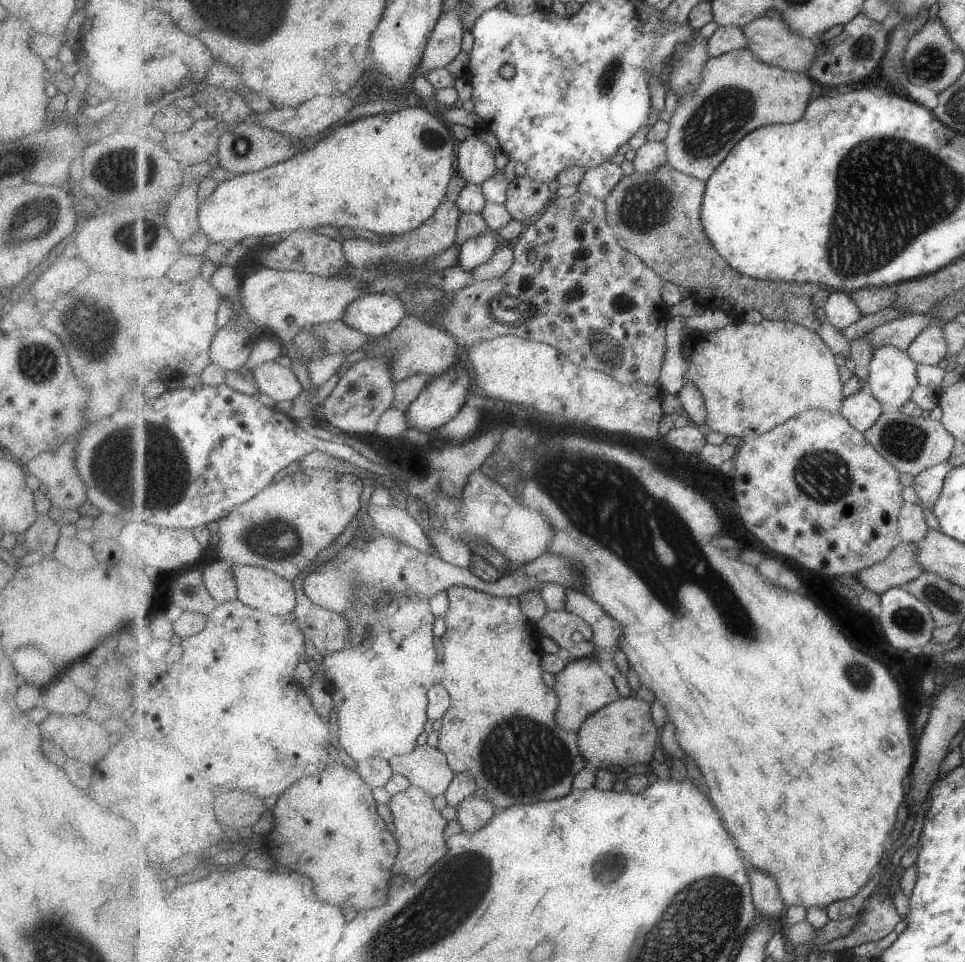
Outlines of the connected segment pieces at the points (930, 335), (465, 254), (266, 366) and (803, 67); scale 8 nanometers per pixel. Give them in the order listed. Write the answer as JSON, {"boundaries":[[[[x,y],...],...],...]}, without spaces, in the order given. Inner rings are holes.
{"boundaries":[[[[939,326],[927,327],[915,339],[907,352],[917,364],[936,365],[947,353],[947,343]]],[[[489,228],[486,233],[470,238],[461,246],[457,264],[464,270],[473,271],[481,264],[488,263],[503,243],[499,235]]],[[[277,361],[264,362],[252,372],[260,393],[265,393],[276,402],[293,402],[304,391],[295,372]]],[[[765,16],[741,28],[750,40],[750,46],[748,48],[756,54],[756,57],[759,57],[767,64],[775,65],[788,71],[807,73],[806,71],[811,68],[811,65],[816,59],[818,42],[798,35],[783,20]]]]}

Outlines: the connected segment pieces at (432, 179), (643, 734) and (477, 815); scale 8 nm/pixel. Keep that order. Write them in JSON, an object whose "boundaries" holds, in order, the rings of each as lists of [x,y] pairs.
{"boundaries":[[[[402,106],[400,110],[392,113],[360,117],[346,125],[336,126],[327,135],[319,138],[315,146],[311,146],[306,152],[299,153],[288,161],[271,165],[260,171],[234,176],[221,182],[207,199],[201,198],[199,211],[200,232],[207,235],[212,243],[225,242],[229,244],[238,242],[238,246],[243,238],[249,238],[249,236],[263,238],[263,236],[276,234],[285,237],[295,231],[303,229],[313,230],[323,225],[334,226],[337,229],[341,229],[342,226],[352,229],[365,228],[365,230],[383,235],[402,235],[422,227],[438,211],[438,208],[442,206],[442,202],[446,198],[445,194],[447,194],[447,188],[449,188],[449,182],[453,178],[453,174],[455,174],[455,142],[453,142],[453,134],[451,134],[449,124],[445,120],[433,116],[429,110]]],[[[634,694],[621,698],[591,715],[579,730],[578,743],[588,766],[598,770],[607,766],[626,767],[631,764],[649,764],[659,746],[660,729],[651,719],[651,704]]],[[[469,795],[458,806],[458,821],[465,833],[480,831],[497,812],[496,806],[485,797]]]]}

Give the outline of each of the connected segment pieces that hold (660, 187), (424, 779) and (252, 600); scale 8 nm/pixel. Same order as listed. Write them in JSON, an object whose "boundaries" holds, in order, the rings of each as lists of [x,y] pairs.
{"boundaries":[[[[667,162],[653,172],[634,173],[623,180],[606,196],[608,221],[618,240],[632,253],[639,255],[654,268],[665,282],[689,288],[693,293],[703,290],[707,306],[729,306],[727,312],[736,320],[744,312],[755,309],[763,318],[772,321],[795,321],[812,331],[821,328],[813,296],[823,288],[815,283],[796,283],[754,279],[734,269],[712,243],[702,221],[702,206],[707,181],[681,172]]],[[[417,745],[411,752],[393,756],[389,762],[393,772],[406,776],[412,785],[423,788],[433,798],[445,794],[455,776],[438,746]]],[[[235,565],[238,598],[247,606],[272,615],[293,613],[297,606],[294,583],[274,570],[255,565]]]]}

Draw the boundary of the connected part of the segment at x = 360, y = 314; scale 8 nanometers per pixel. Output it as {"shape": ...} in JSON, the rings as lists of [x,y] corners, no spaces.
{"shape":[[[365,293],[353,301],[343,320],[368,334],[380,337],[395,330],[408,312],[400,298],[391,293]]]}

